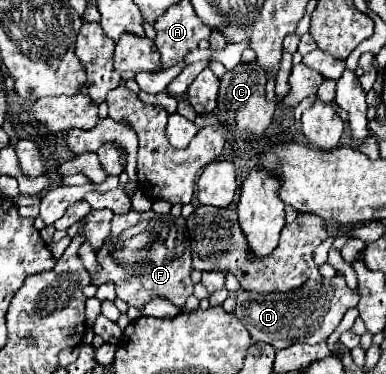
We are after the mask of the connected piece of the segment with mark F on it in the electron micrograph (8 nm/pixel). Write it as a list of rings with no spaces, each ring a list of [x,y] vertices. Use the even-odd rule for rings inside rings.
[[[129,211],[125,215],[115,215],[111,219],[111,235],[103,243],[103,247],[97,251],[97,261],[103,267],[101,273],[93,275],[91,283],[115,283],[117,297],[121,297],[125,303],[133,307],[143,307],[149,303],[151,297],[165,297],[173,305],[183,307],[187,297],[193,293],[193,281],[189,277],[191,273],[191,247],[189,247],[189,235],[185,229],[183,219],[173,219],[171,215],[155,215],[153,211],[147,213],[135,213]],[[141,231],[153,231],[151,239],[151,253],[149,257],[137,257],[133,253],[125,253],[125,241]]]

